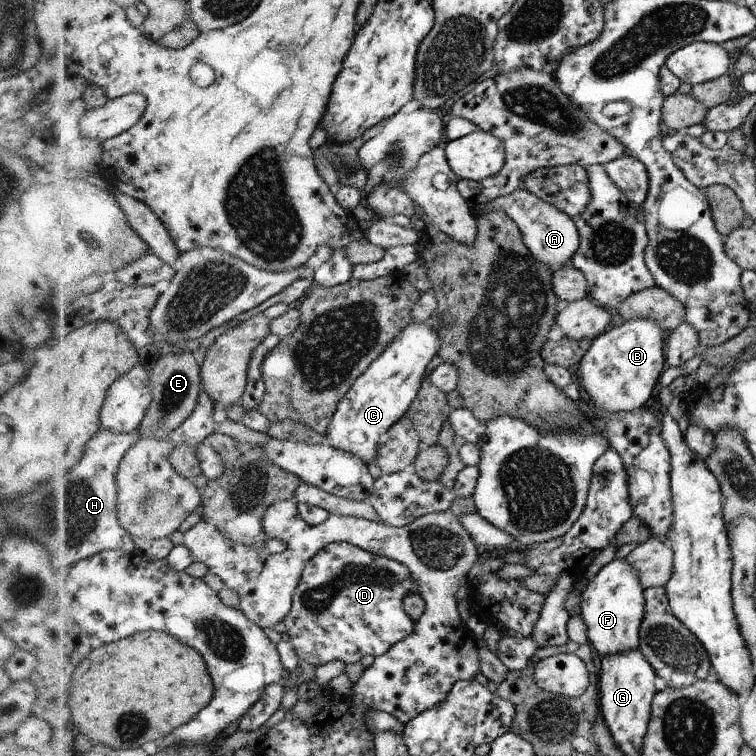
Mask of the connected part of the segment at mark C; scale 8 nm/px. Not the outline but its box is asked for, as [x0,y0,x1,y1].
[326,320,440,464]

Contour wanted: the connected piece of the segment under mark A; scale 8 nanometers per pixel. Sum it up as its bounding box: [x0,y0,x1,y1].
[473,189,579,273]

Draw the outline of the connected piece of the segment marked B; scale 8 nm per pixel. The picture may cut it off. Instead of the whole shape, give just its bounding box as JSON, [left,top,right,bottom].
[575,318,667,412]

